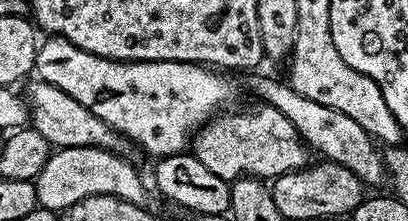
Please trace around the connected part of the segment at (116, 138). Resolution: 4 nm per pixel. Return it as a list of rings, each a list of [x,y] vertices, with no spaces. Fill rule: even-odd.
[[[39,80],[29,81],[27,86],[26,101],[30,111],[31,129],[42,132],[42,136],[46,136],[46,140],[53,148],[93,146],[102,148],[106,152],[114,152],[122,160],[133,164],[145,161],[146,155],[136,143],[127,138],[125,134],[120,134],[114,128],[110,128],[106,120],[98,120],[98,116],[94,116],[94,112],[90,112],[86,104],[78,104],[74,96],[66,96],[62,88],[54,88],[54,84]]]

